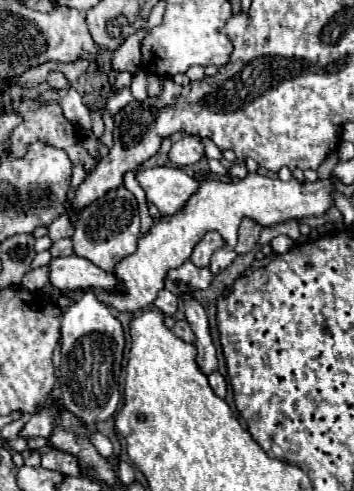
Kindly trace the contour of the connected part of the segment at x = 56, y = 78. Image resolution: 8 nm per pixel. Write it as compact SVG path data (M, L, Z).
M59 70L49 72L47 82L49 82L49 84L51 84L51 88L55 88L55 90L65 90L65 86L69 84L69 80L65 78L65 74L63 74L63 72L59 72Z

